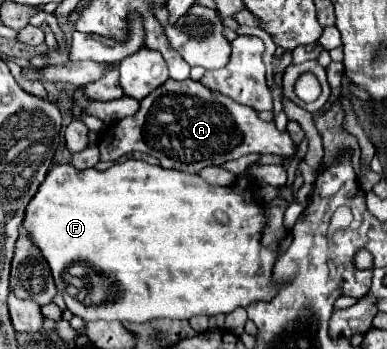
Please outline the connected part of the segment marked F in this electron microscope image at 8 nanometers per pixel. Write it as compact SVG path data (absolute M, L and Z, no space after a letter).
M126 159L124 163L114 163L112 167L98 171L98 169L76 169L70 163L60 163L54 169L48 171L46 179L42 181L42 187L38 187L36 195L26 207L26 215L22 221L24 235L30 237L36 247L40 247L42 257L52 269L54 283L58 287L58 293L64 297L66 307L82 317L84 321L132 321L132 323L146 323L156 317L170 317L170 319L190 319L194 315L218 315L218 313L230 313L236 307L246 307L252 301L270 299L274 295L274 287L270 287L272 279L272 267L276 261L276 247L278 243L264 247L260 243L262 229L266 225L264 209L258 205L244 203L242 195L232 191L230 187L218 187L202 181L198 175L164 169L160 165L150 165L146 161L138 159Z

